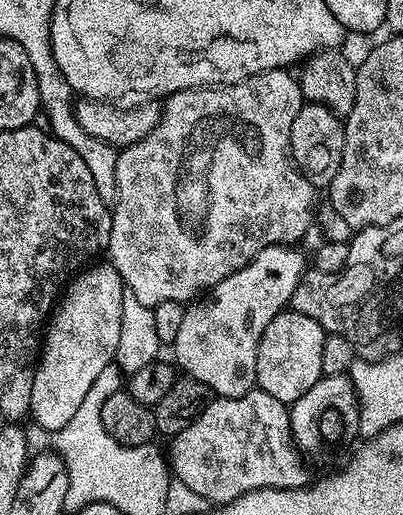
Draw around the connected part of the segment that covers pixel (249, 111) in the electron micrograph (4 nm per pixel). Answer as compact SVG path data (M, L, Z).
M271 69L233 85L183 89L167 94L163 98L160 118L154 131L150 131L146 139L127 145L125 149L117 152L116 200L110 209L112 230L108 236L106 257L118 271L118 275L122 275L127 292L132 293L134 299L138 299L138 303L153 306L171 301L191 302L215 287L222 279L226 279L226 275L234 275L234 271L246 267L250 259L258 255L258 251L271 245L296 245L307 235L308 228L312 225L312 212L316 209L318 189L300 174L296 162L292 159L290 127L294 127L294 119L298 119L298 111L306 102L300 90L299 80L290 74L288 69Z

